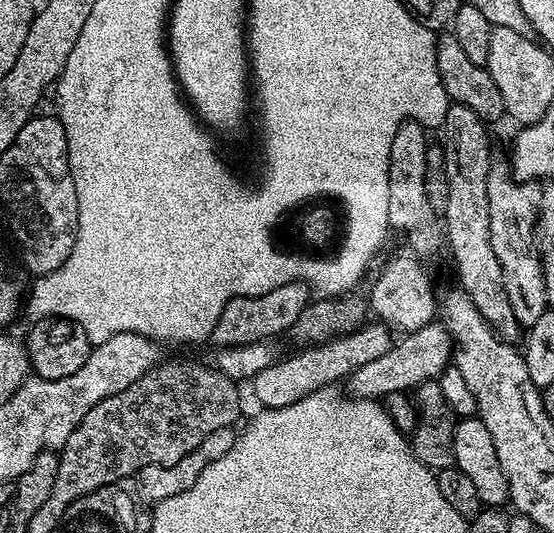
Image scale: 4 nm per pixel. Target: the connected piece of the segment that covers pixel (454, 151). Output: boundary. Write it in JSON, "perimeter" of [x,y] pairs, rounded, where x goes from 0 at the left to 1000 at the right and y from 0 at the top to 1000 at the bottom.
{"perimeter":[[[818,191],[807,203],[807,218],[801,221],[801,225],[798,225],[792,244],[794,250],[803,250],[800,280],[803,283],[803,313],[807,315],[807,390],[800,398],[800,447],[807,456],[807,469],[810,462],[812,480],[818,482],[818,499],[821,505],[825,505],[827,518],[832,520],[832,529],[829,529],[830,542],[839,544],[843,548],[843,555],[850,555],[850,563],[857,570],[857,578],[865,578],[865,585],[872,593],[872,600],[879,600],[883,614],[894,619],[901,632],[913,638],[939,636],[944,627],[944,614],[930,600],[930,585],[922,585],[922,563],[919,561],[919,552],[912,544],[912,520],[908,518],[908,503],[901,495],[901,486],[894,482],[894,465],[886,465],[886,405],[883,403],[883,377],[879,375],[879,338],[883,336],[886,306],[892,302],[892,298],[888,300],[890,281],[886,276],[883,276],[884,238],[870,225],[870,221],[857,218],[857,210],[850,210],[850,203],[843,203],[827,191]]]}

